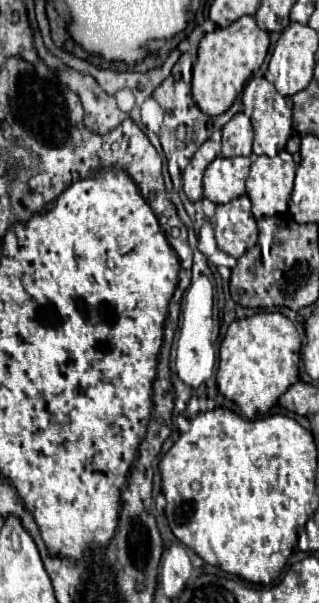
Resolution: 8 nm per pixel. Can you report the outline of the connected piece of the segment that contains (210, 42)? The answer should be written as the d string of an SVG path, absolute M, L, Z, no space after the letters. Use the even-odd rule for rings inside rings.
M241 16L227 28L205 34L199 42L199 58L193 66L193 100L207 116L219 116L231 108L253 70L259 70L269 50L269 34L255 24L253 16Z

